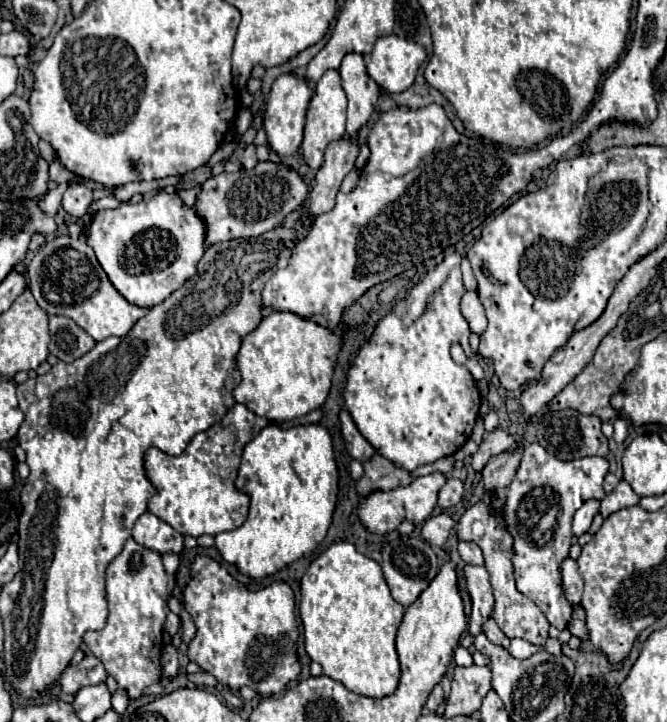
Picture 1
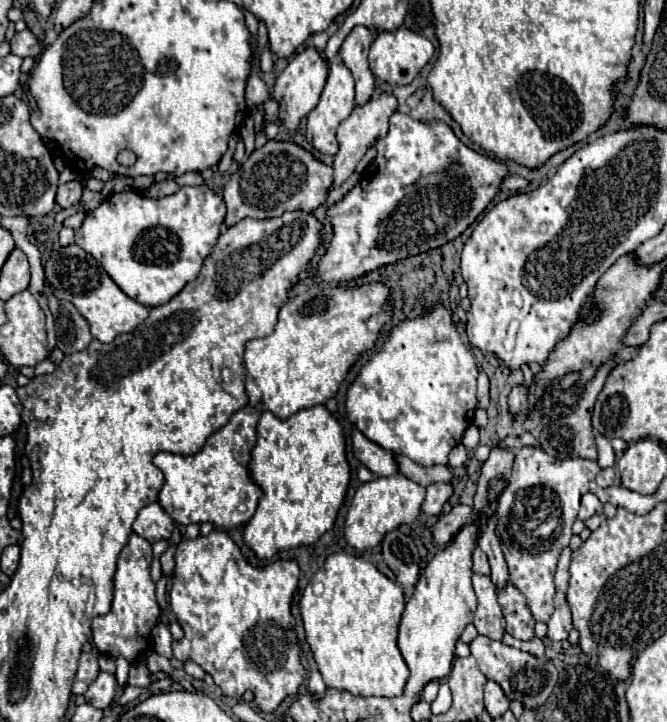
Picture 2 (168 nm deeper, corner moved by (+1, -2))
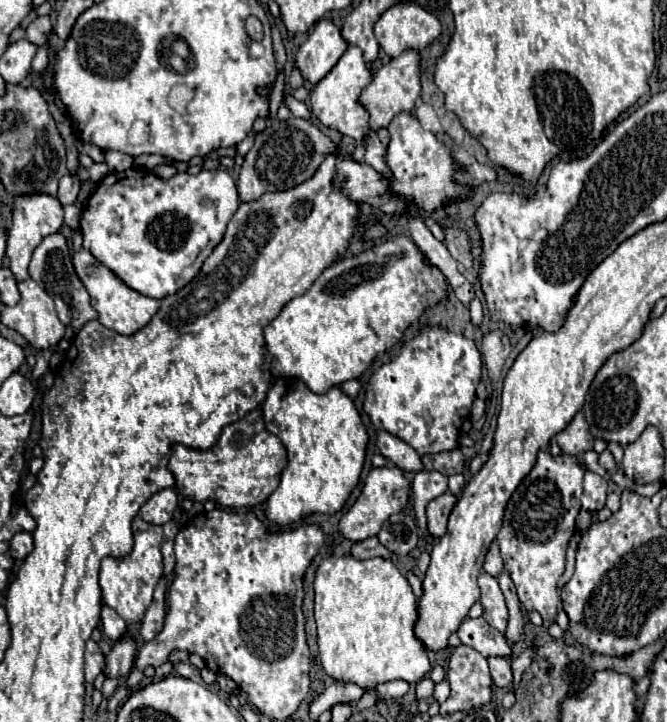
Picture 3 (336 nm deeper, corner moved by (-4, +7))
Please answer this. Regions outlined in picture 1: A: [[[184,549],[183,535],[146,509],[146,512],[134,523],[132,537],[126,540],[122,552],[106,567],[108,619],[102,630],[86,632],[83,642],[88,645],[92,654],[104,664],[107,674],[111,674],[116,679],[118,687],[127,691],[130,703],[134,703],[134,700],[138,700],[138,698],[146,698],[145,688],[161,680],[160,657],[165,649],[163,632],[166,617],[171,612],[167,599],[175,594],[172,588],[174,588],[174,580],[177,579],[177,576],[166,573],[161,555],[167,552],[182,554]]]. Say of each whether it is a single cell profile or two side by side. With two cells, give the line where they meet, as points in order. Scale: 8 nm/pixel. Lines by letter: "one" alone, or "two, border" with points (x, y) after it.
A: two, border (130, 537), (137, 543), (153, 549), (160, 555)

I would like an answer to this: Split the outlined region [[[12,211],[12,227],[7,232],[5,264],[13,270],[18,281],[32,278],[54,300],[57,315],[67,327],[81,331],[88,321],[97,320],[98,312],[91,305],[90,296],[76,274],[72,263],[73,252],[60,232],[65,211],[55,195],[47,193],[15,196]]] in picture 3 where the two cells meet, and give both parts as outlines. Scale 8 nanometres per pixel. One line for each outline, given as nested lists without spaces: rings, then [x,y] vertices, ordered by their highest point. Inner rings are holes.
[[[47,193],[22,194],[15,196],[12,211],[12,227],[7,232],[5,264],[13,270],[18,281],[29,279],[29,264],[32,253],[46,235],[60,231],[64,224],[65,211],[55,195]]]
[[[60,232],[46,235],[40,245],[34,249],[29,264],[29,278],[34,279],[46,290],[54,300],[57,315],[67,327],[72,327],[76,332],[81,331],[88,321],[97,320],[98,312],[91,305],[90,296],[76,274],[72,263],[73,252],[68,249],[68,241]]]

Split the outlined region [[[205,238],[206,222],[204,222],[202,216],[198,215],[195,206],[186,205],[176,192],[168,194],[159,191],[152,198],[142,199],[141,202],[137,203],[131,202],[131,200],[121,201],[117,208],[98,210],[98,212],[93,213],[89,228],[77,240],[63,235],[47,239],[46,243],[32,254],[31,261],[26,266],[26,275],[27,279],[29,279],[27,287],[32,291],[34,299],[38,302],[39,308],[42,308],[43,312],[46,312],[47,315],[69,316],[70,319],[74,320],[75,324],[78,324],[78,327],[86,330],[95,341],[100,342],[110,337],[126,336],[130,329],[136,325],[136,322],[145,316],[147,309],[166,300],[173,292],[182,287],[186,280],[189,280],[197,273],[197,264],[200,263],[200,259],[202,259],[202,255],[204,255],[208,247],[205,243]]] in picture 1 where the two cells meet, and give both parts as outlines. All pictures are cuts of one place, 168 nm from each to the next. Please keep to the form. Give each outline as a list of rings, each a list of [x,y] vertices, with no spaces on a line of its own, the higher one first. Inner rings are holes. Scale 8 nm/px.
[[[158,192],[141,202],[121,201],[117,208],[98,210],[91,215],[89,228],[84,233],[102,269],[114,288],[131,304],[150,309],[160,304],[197,273],[197,264],[207,250],[206,222],[195,206],[188,206],[176,193]]]
[[[82,234],[77,240],[70,236],[53,236],[34,252],[26,266],[27,287],[47,315],[69,316],[78,327],[86,330],[95,341],[126,336],[147,309],[128,302],[111,284],[100,266],[96,253]]]

